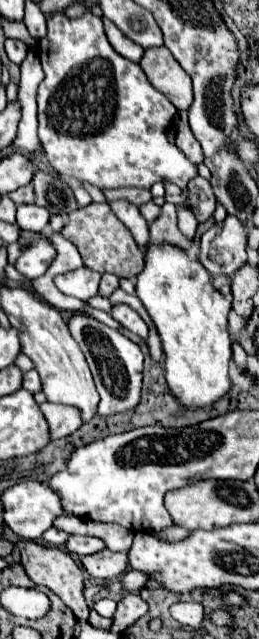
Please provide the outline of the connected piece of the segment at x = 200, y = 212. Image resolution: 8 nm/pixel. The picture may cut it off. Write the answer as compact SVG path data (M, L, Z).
M195 176L189 182L187 190L189 190L189 196L185 200L185 206L191 208L197 222L205 222L207 218L211 218L213 212L215 212L215 196L211 194L209 180L205 180L201 176Z

